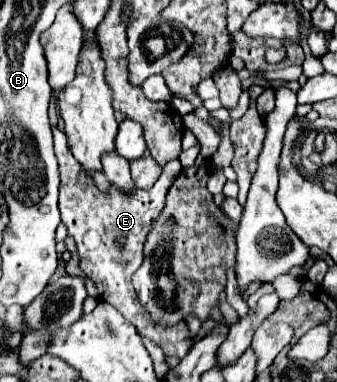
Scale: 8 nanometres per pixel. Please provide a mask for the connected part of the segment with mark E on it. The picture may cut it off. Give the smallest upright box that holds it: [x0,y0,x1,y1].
[53,127,191,359]

